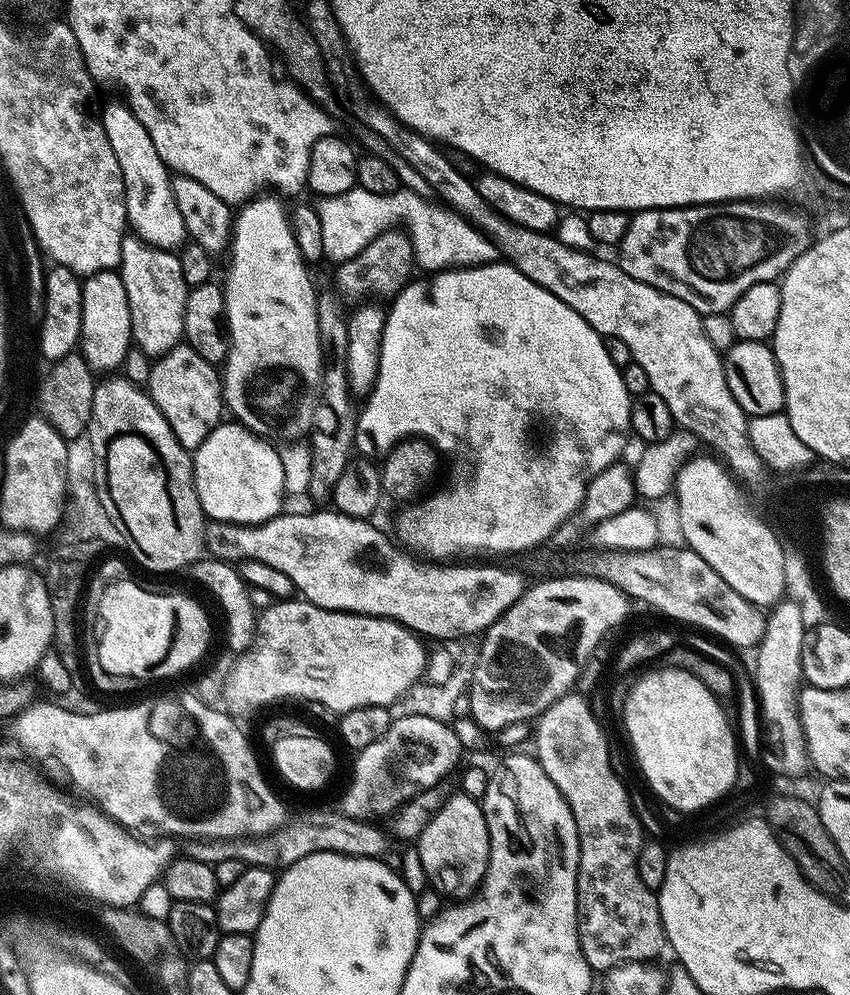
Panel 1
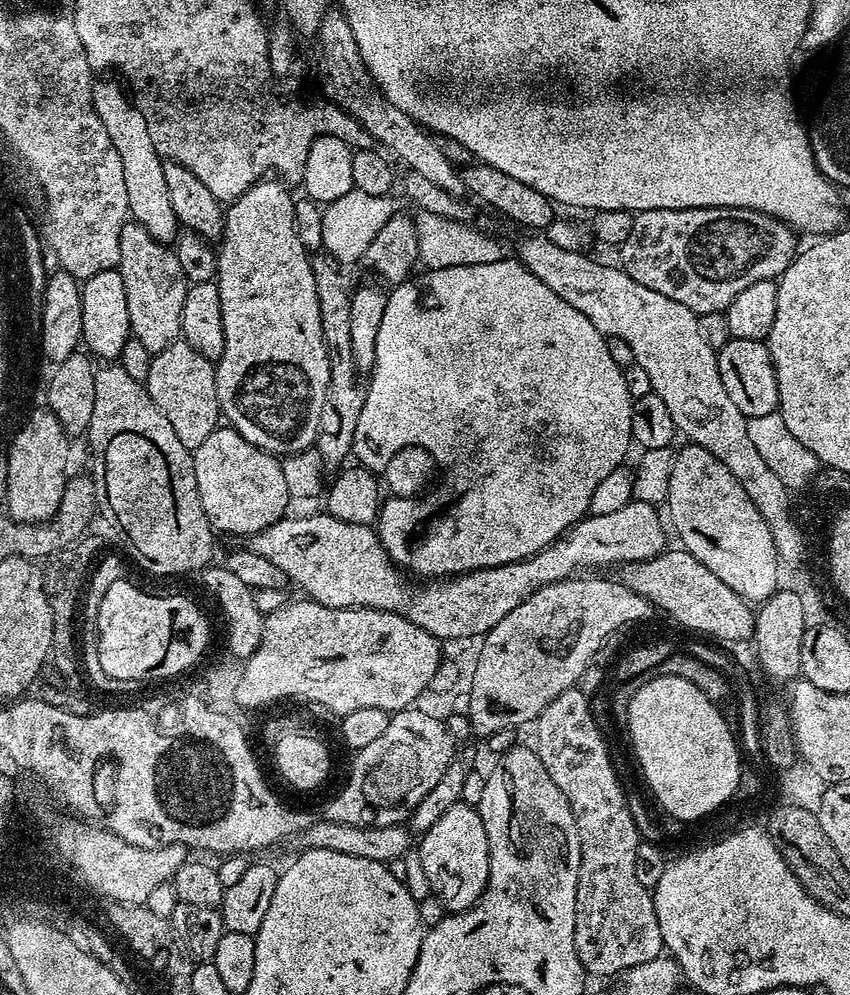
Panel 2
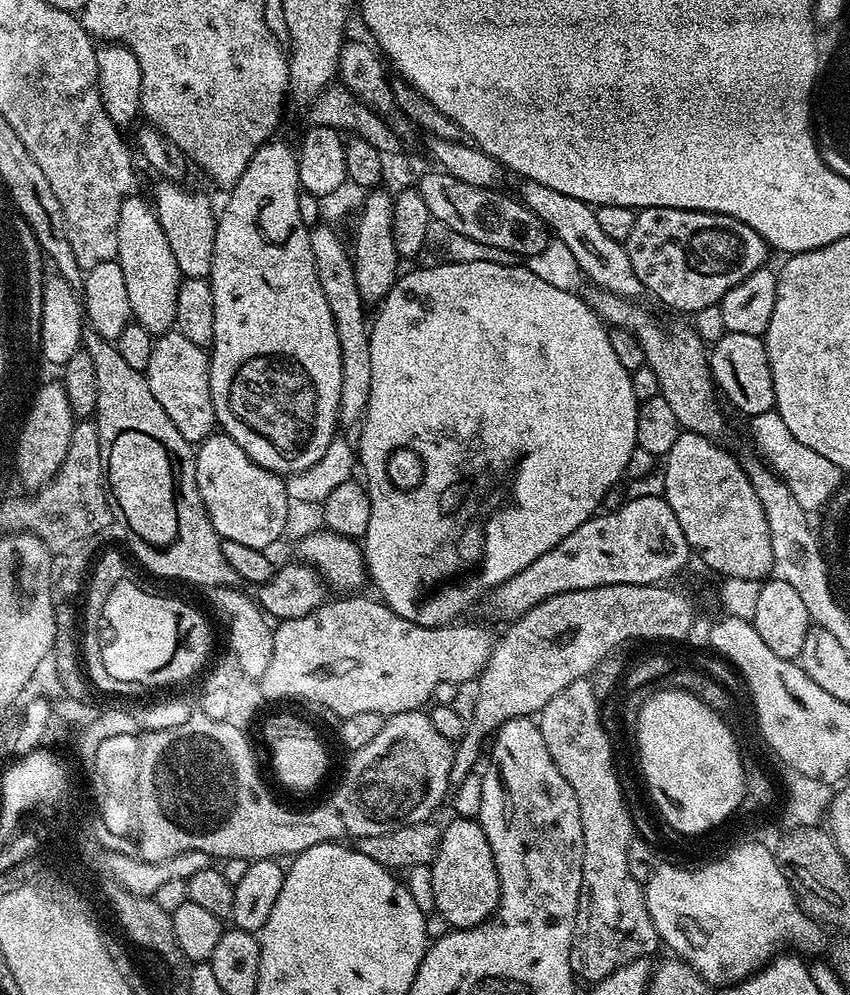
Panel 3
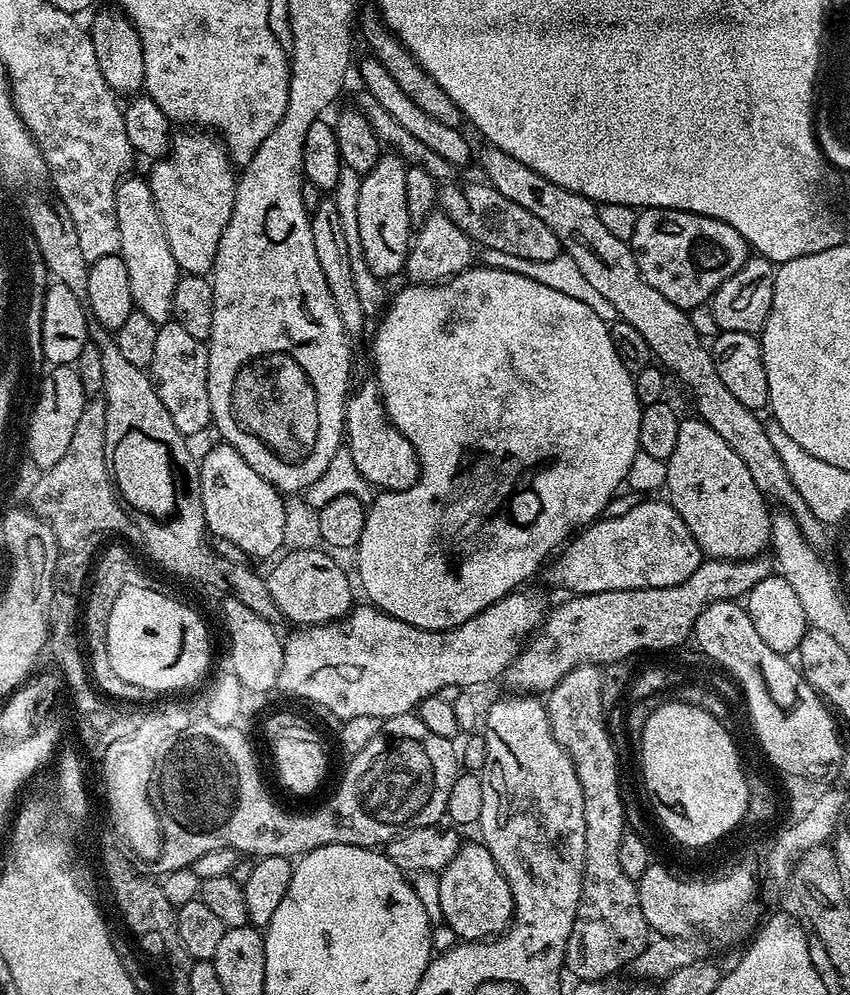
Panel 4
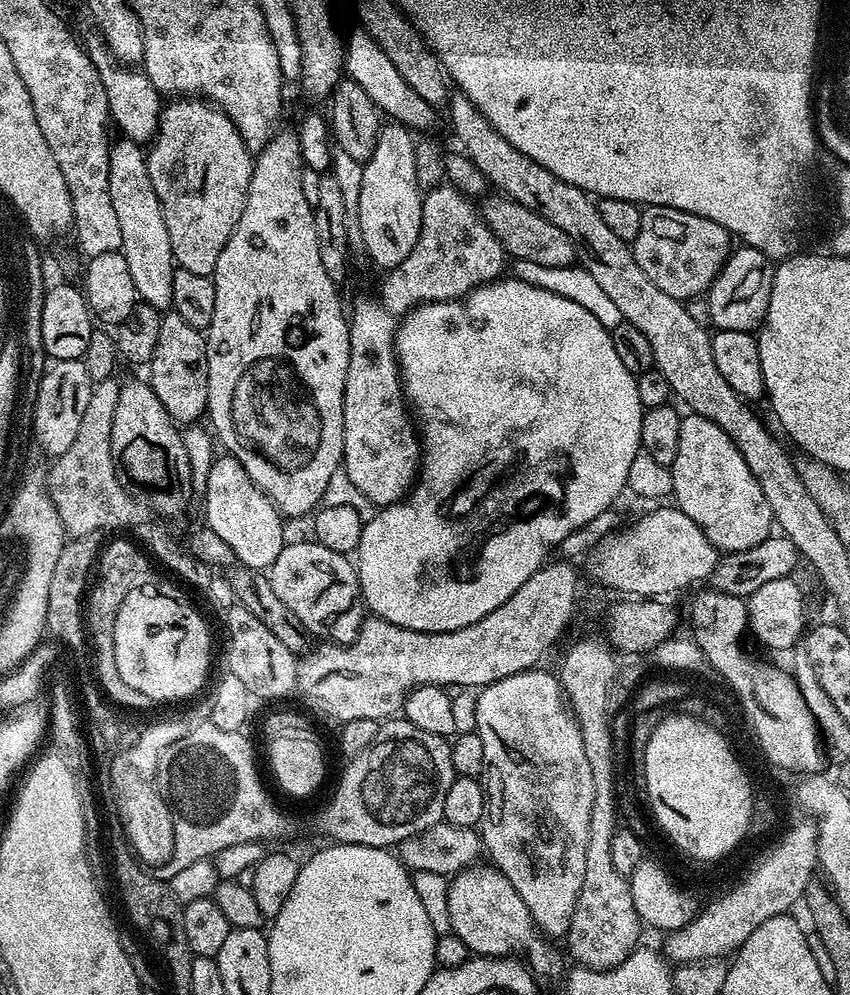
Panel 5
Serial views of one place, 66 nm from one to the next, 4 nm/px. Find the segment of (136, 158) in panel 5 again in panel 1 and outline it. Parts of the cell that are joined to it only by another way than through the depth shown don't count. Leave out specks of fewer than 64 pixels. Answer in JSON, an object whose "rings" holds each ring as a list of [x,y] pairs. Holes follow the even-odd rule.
{"rings":[[[135,234],[125,235],[122,258],[118,269],[122,286],[126,286],[126,302],[130,306],[132,342],[149,358],[159,358],[184,340],[184,307],[188,297],[188,283],[182,278],[182,262],[175,251],[152,248]]]}

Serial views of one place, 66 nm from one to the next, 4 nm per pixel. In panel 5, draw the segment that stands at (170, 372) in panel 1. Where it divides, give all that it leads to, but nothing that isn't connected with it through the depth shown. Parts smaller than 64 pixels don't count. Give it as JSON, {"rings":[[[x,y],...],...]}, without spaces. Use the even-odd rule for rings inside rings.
{"rings":[[[165,311],[160,317],[157,346],[154,347],[152,361],[147,365],[147,383],[151,384],[154,394],[158,394],[158,402],[166,406],[166,414],[175,420],[177,425],[192,426],[197,423],[199,416],[203,417],[208,411],[208,363],[206,362],[206,350],[208,342],[205,333],[201,329],[190,326],[190,322],[182,319],[177,312]]]}

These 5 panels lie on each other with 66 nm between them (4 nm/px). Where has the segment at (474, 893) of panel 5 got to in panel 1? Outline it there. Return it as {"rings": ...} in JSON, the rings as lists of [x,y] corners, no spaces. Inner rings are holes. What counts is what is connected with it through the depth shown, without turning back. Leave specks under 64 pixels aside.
{"rings":[[[463,794],[449,795],[430,818],[414,846],[422,858],[422,870],[426,870],[428,884],[441,897],[467,898],[473,895],[484,881],[490,854],[490,834],[481,801]]]}

